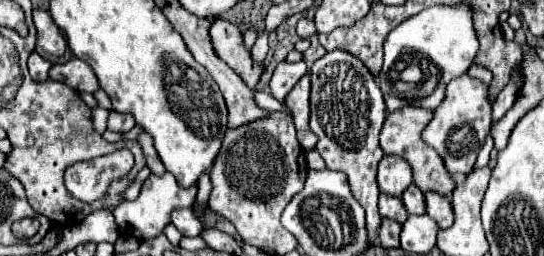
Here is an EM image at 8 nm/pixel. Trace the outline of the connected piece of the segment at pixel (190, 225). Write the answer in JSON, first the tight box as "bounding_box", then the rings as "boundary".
{"bounding_box":[171,209,203,237],"boundary":[[[175,209],[171,213],[171,223],[181,231],[185,237],[197,237],[203,229],[201,221],[197,221],[193,209]]]}

